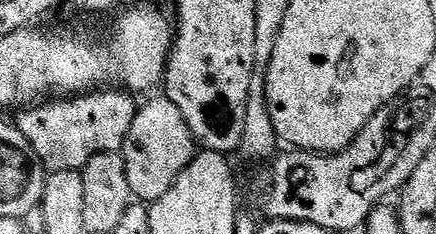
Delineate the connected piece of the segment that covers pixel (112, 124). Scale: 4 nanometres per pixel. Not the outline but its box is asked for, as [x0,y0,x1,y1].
[17,89,137,172]

